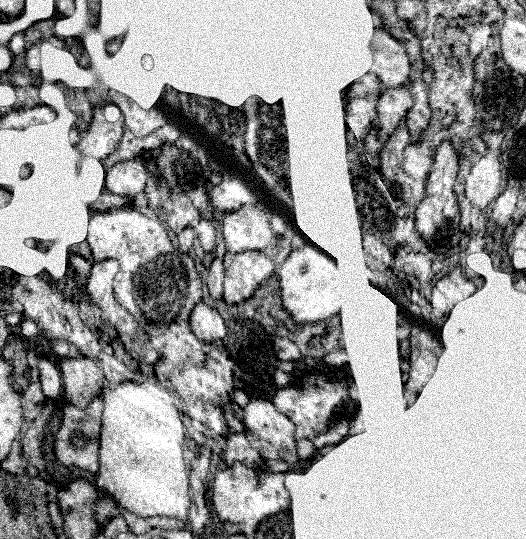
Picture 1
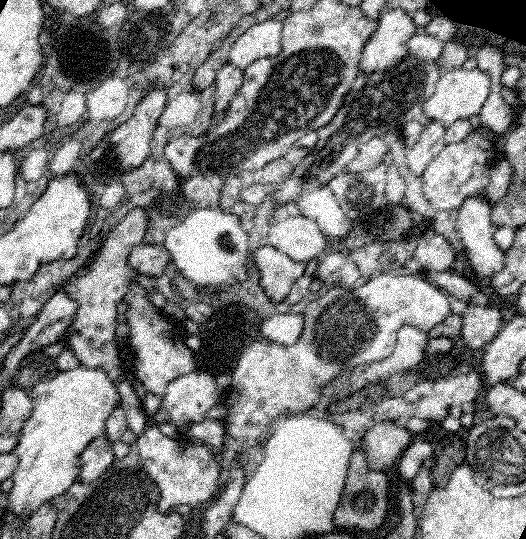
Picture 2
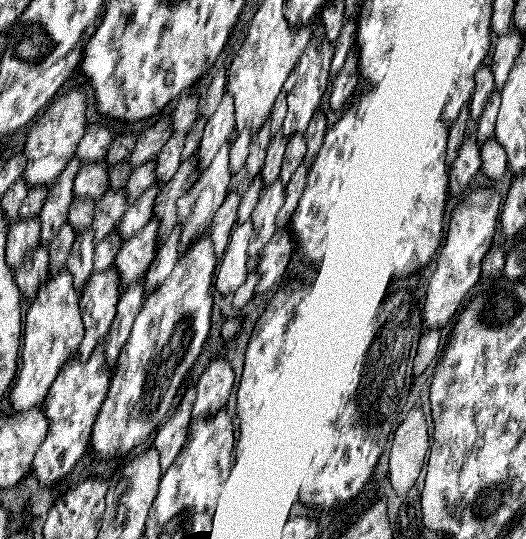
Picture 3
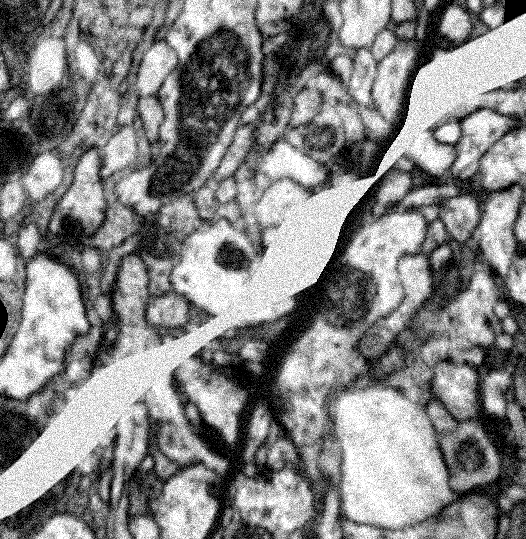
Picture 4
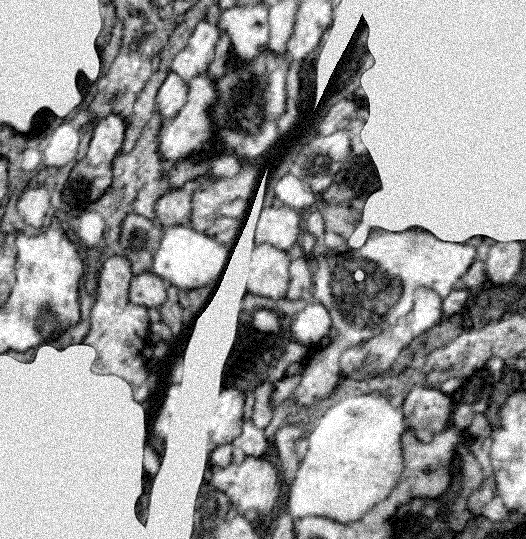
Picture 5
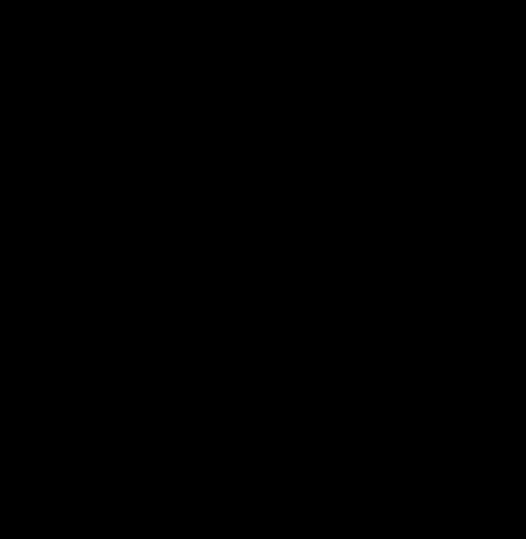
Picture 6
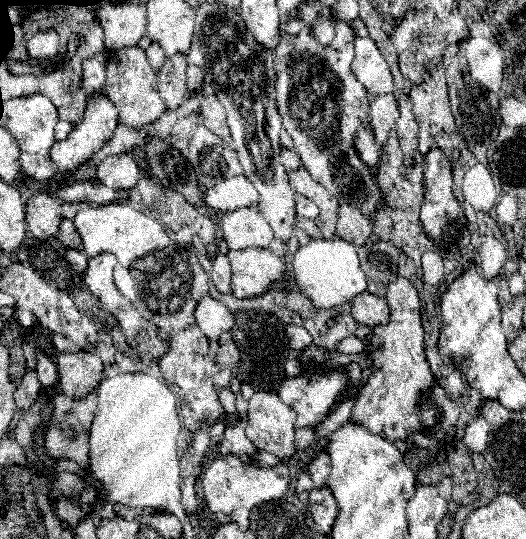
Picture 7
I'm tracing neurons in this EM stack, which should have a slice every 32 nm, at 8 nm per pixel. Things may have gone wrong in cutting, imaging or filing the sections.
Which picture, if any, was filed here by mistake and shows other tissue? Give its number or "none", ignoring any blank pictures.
3

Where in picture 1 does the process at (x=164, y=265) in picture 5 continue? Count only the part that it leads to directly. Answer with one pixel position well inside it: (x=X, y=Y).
(x=315, y=284)

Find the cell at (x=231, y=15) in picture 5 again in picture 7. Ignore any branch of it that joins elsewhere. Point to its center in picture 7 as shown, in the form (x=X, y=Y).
(x=324, y=30)

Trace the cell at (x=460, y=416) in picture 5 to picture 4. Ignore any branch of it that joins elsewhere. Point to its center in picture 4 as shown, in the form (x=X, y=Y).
(x=492, y=392)

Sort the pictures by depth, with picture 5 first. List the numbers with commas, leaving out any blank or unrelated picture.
5, 7, 1, 2, 4

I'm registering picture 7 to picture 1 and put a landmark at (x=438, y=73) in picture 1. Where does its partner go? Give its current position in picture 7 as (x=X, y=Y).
(x=415, y=87)

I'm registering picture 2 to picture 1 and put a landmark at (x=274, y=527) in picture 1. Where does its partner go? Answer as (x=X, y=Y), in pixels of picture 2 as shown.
(x=145, y=488)

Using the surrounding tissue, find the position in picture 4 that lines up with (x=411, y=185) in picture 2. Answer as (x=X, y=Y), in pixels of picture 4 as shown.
(x=367, y=113)

